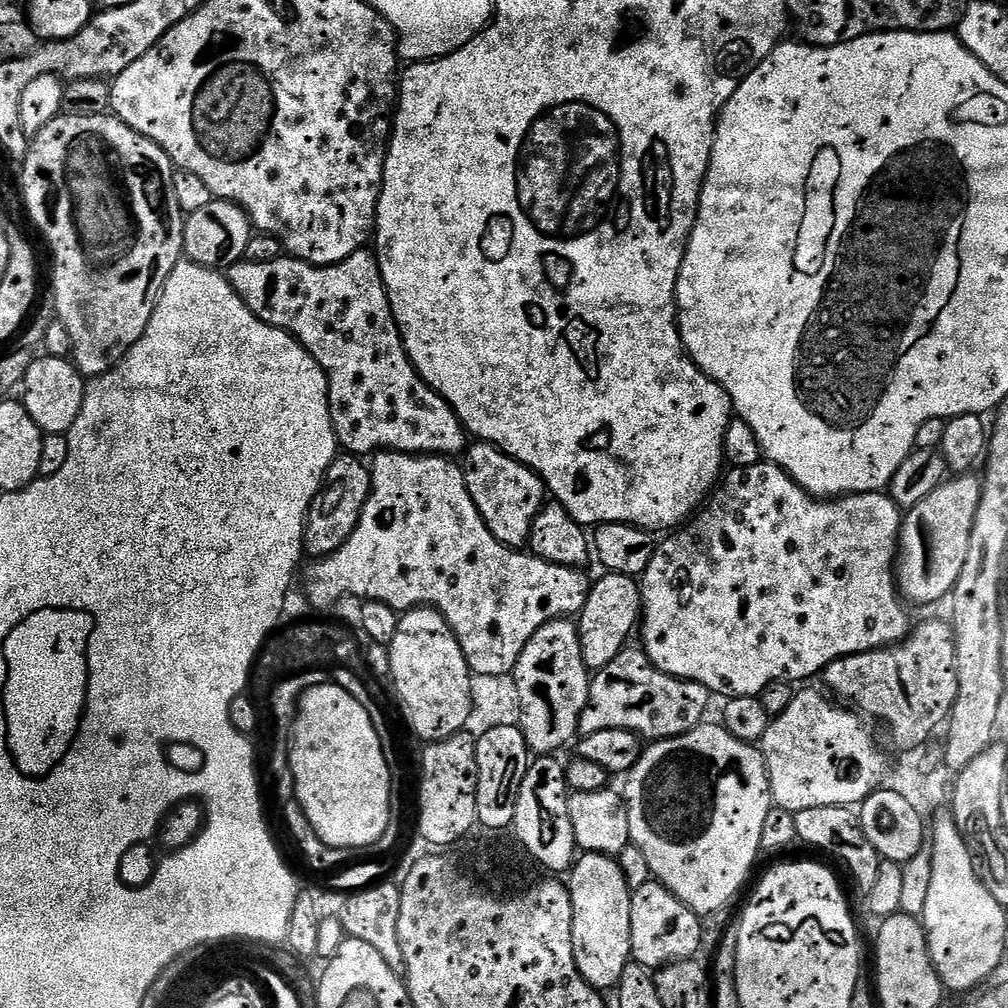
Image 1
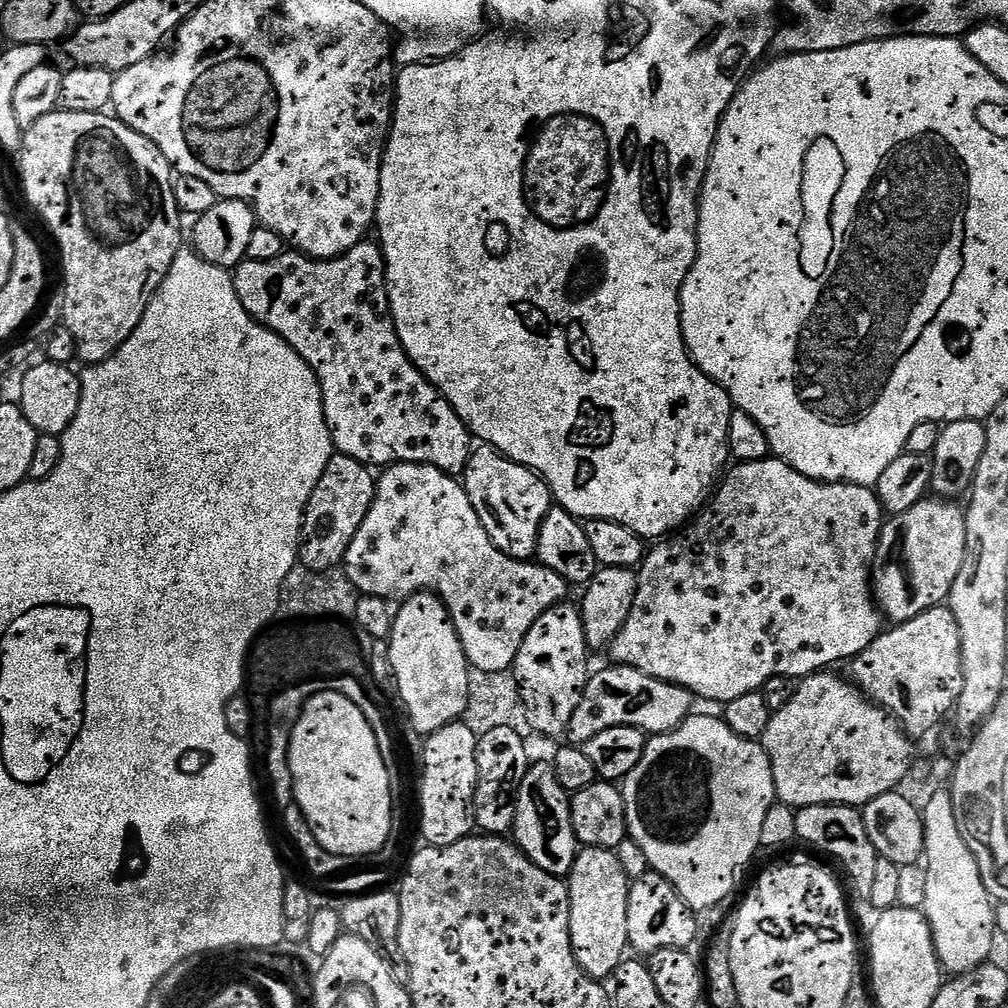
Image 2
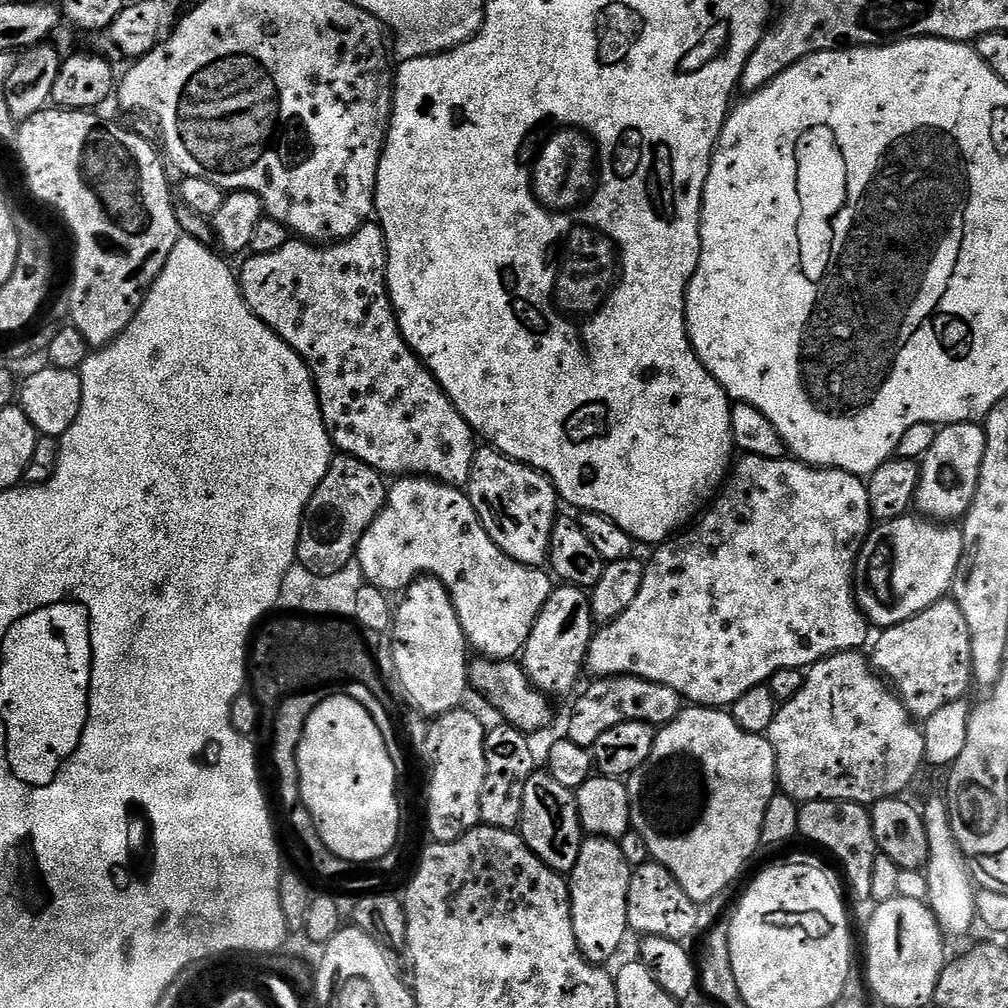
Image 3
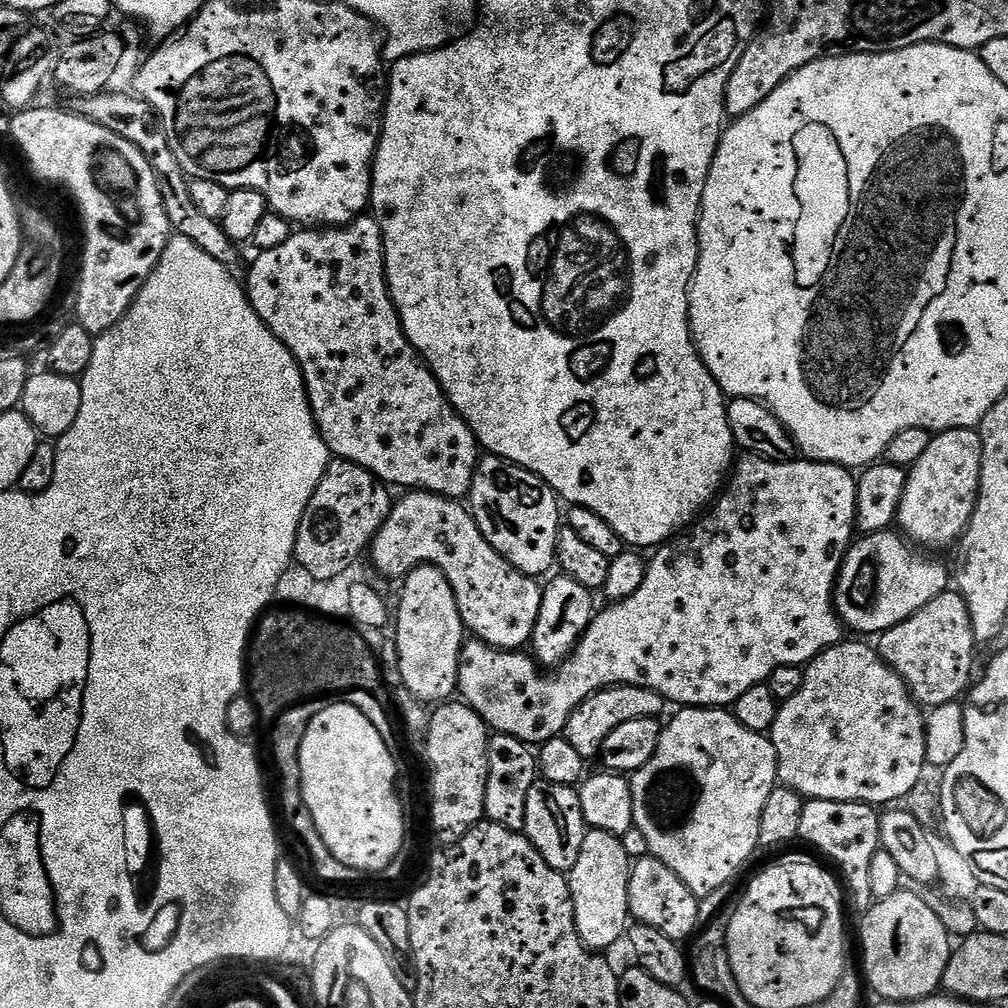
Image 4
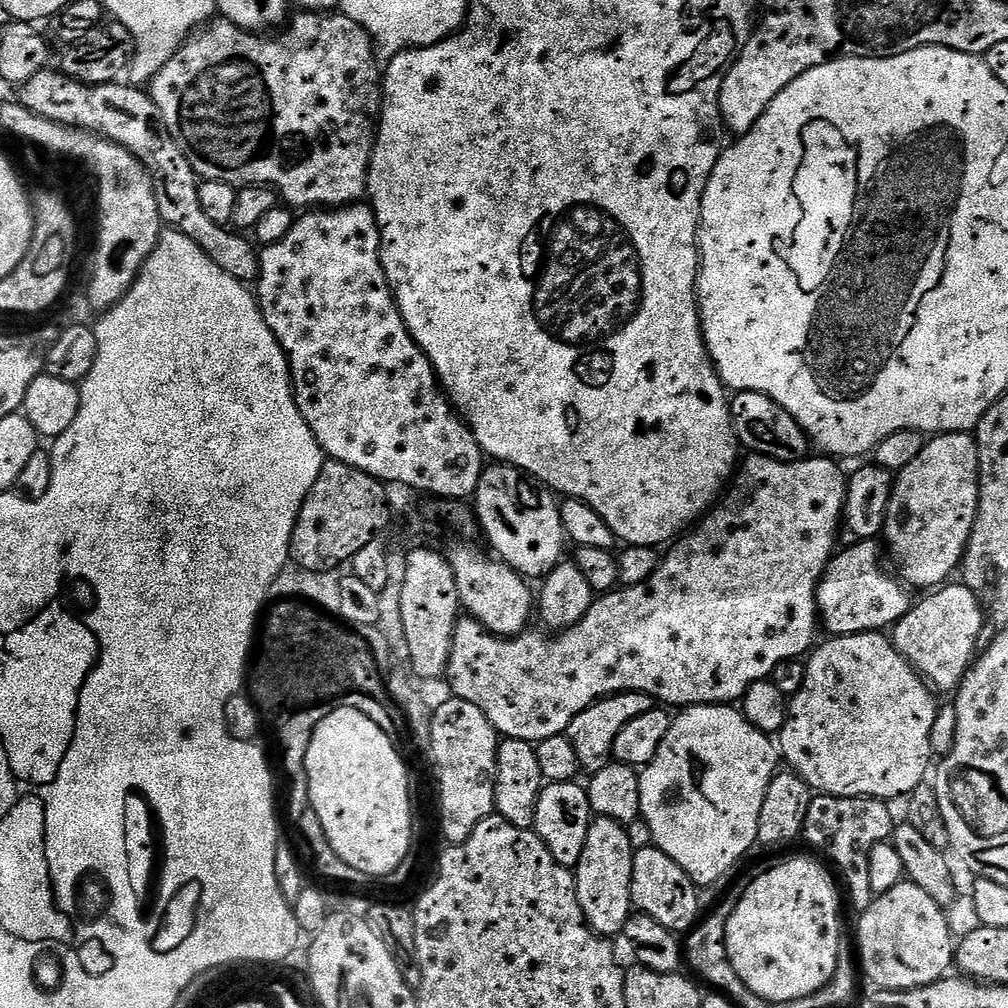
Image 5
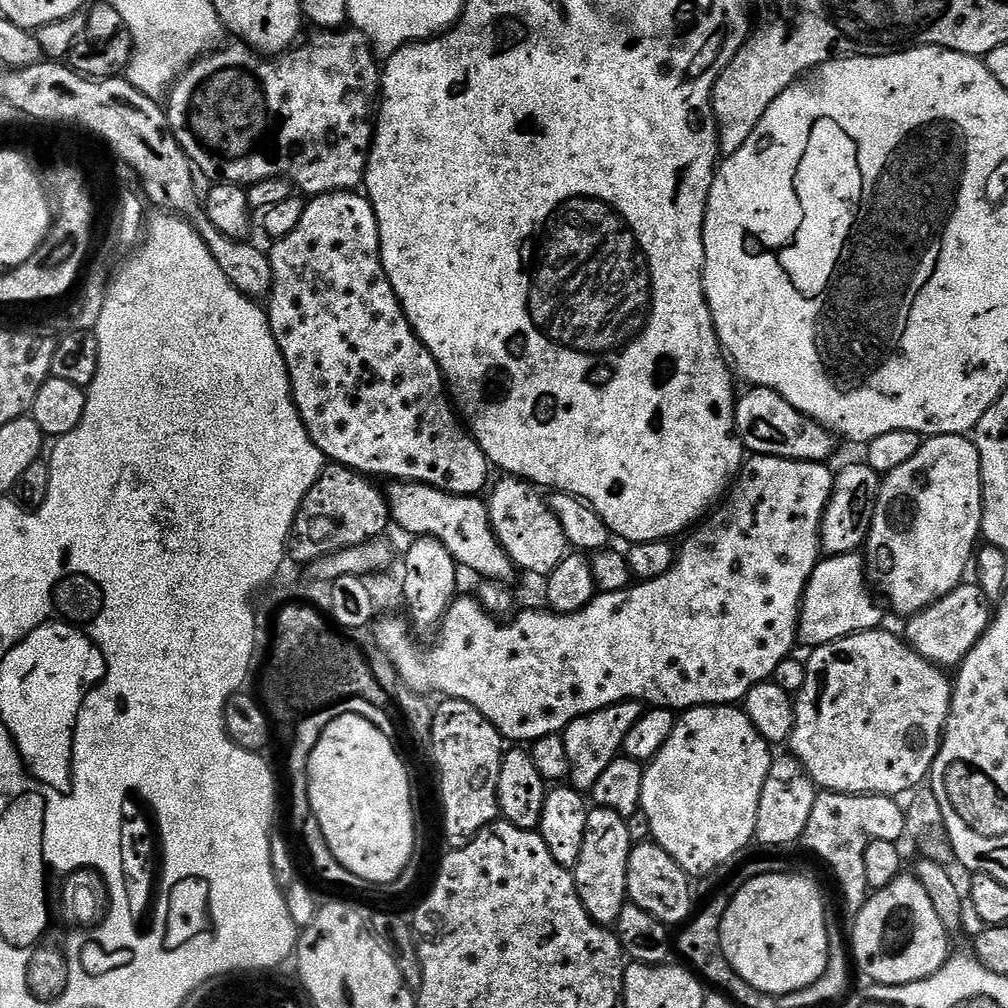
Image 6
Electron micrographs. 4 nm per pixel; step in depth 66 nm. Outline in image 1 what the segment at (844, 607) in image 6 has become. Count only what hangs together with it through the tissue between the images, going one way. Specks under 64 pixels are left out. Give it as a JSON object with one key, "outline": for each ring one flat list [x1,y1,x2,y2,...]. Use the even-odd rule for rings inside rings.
{"outline":[[960,474,955,478,945,479,943,484,939,484,930,494,926,494,926,498,918,502,918,506,909,508,903,513,894,571,901,597,905,601,913,600,916,604,932,604,943,596,945,599,958,582,958,574,962,574,962,566,966,566,966,554,970,550,972,527,976,521,976,511,980,501,982,480,979,475,972,475,976,474]]}

